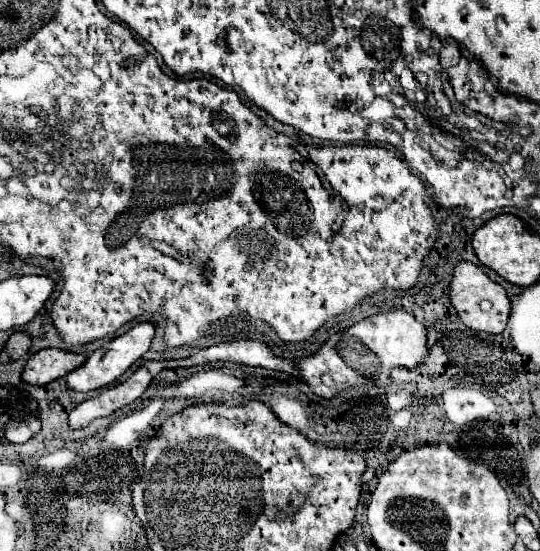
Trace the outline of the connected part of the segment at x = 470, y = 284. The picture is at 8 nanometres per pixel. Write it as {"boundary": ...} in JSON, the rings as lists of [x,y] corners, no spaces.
{"boundary":[[[459,261],[453,269],[453,279],[449,285],[449,299],[453,309],[457,311],[459,319],[473,331],[485,331],[485,333],[501,333],[509,319],[511,303],[507,299],[507,293],[501,285],[491,281],[477,265],[471,261]]]}

